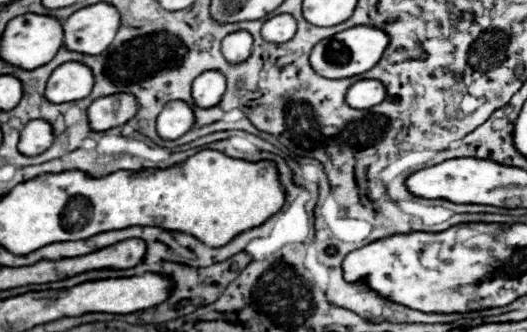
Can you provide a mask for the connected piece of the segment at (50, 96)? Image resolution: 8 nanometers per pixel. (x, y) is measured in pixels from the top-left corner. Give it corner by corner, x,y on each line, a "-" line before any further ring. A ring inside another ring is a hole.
79,62
61,64
49,78
45,98
53,104
75,102
87,98
93,88
93,72

